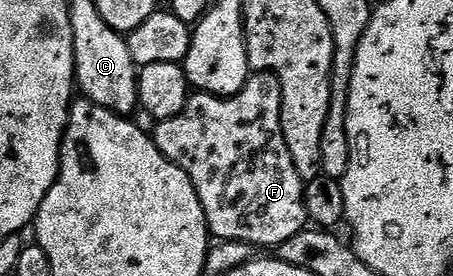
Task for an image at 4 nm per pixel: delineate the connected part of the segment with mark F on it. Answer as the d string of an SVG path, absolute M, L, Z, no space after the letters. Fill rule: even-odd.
M256 72L245 83L242 91L232 97L214 97L208 93L192 92L187 98L185 107L177 116L173 119L160 121L154 127L156 128L153 129L156 147L174 165L181 167L181 171L185 171L185 175L189 175L189 179L197 191L197 199L201 199L201 207L205 211L205 219L207 220L207 232L212 238L219 241L240 241L252 247L258 247L258 245L277 247L281 243L285 243L285 239L293 239L293 235L297 235L301 230L308 228L309 222L305 211L305 199L303 198L305 183L301 179L301 175L297 175L297 167L293 167L293 155L289 155L289 147L285 147L285 135L281 131L281 83L274 72Z

